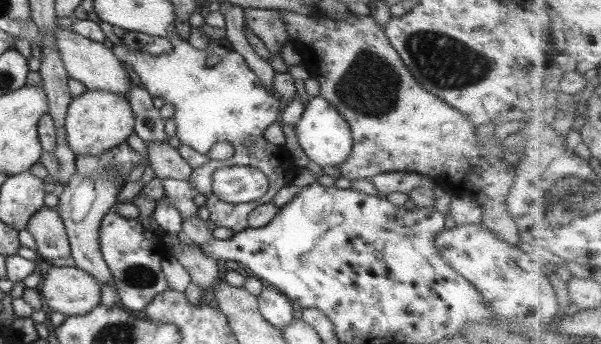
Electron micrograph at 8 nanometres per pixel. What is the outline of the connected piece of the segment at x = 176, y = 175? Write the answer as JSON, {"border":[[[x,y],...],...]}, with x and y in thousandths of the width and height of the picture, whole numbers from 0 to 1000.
{"border":[[[246,413],[248,485],[260,517],[313,523],[319,491],[296,453],[291,433],[276,413]]]}

